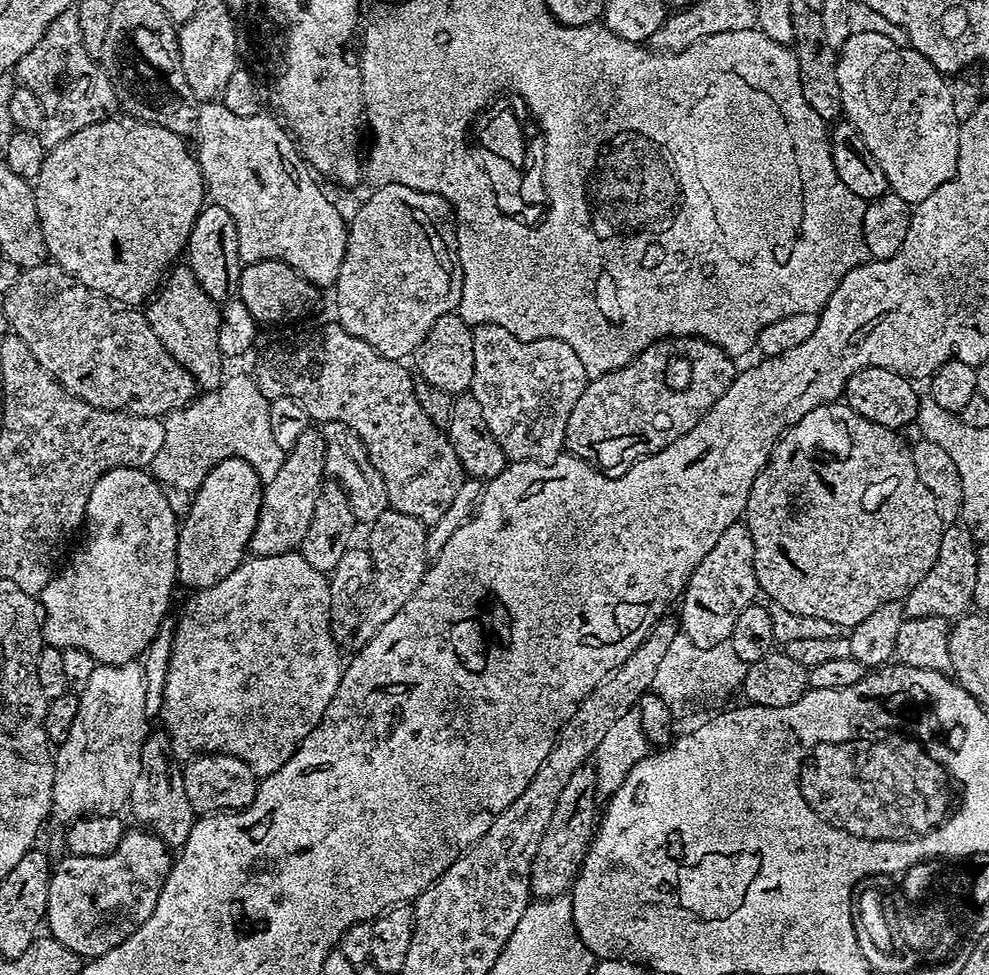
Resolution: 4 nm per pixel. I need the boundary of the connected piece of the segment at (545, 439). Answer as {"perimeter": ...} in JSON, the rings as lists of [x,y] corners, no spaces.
{"perimeter":[[[477,324],[472,328],[474,338],[474,378],[470,394],[478,398],[482,406],[482,418],[490,426],[490,434],[498,438],[505,457],[509,461],[529,460],[539,464],[552,464],[565,451],[564,435],[570,410],[578,402],[582,390],[590,379],[590,373],[578,354],[564,340],[542,338],[519,340],[510,330],[502,330],[497,324]]]}

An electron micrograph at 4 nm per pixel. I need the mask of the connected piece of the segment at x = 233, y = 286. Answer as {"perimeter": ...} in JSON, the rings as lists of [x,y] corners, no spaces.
{"perimeter":[[[208,202],[201,208],[198,218],[194,218],[194,226],[190,230],[186,249],[186,266],[198,278],[198,286],[206,290],[206,294],[218,305],[233,299],[234,290],[239,289],[242,261],[238,254],[238,234],[234,226],[234,218],[226,214],[222,206]]]}

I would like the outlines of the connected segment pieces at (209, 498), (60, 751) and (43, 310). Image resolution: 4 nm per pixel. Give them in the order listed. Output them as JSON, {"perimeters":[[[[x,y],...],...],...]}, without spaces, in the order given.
{"perimeters":[[[[229,456],[216,461],[212,468],[204,475],[204,481],[191,497],[192,505],[188,508],[188,517],[183,517],[178,528],[176,538],[176,574],[181,585],[199,590],[209,588],[222,578],[226,578],[238,565],[246,559],[246,549],[252,543],[254,526],[258,522],[260,513],[260,497],[262,495],[262,481],[260,475],[244,460],[236,456]]],[[[137,661],[122,665],[97,665],[86,690],[79,693],[78,715],[53,757],[55,774],[49,812],[52,822],[64,826],[83,815],[113,815],[127,805],[130,790],[141,770],[141,750],[150,732],[145,720],[148,706],[146,682],[138,665]]],[[[45,262],[33,268],[23,269],[17,280],[8,288],[4,297],[6,297],[4,300],[4,316],[8,319],[9,326],[12,327],[9,328],[11,335],[22,338],[22,342],[26,342],[26,346],[30,350],[30,354],[34,354],[38,366],[42,366],[42,370],[49,372],[68,391],[69,396],[72,396],[75,400],[81,400],[95,408],[105,408],[108,412],[129,412],[131,416],[163,418],[169,412],[177,412],[180,408],[184,408],[197,399],[198,385],[196,381],[166,350],[166,346],[162,346],[158,334],[154,334],[154,330],[150,330],[147,315],[139,307],[115,303],[108,297],[82,286],[69,272],[62,271],[59,264]]]]}

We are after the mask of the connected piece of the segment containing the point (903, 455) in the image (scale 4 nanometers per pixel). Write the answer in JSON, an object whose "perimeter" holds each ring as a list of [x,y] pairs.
{"perimeter":[[[843,402],[823,404],[810,414],[806,414],[797,424],[791,424],[783,436],[777,440],[768,455],[766,466],[754,478],[754,486],[750,490],[746,523],[750,530],[750,538],[754,542],[754,574],[756,587],[769,597],[771,603],[782,606],[794,614],[811,614],[813,618],[826,618],[826,622],[834,622],[841,629],[850,630],[862,618],[874,614],[878,606],[891,600],[903,601],[904,597],[934,566],[938,558],[938,550],[942,542],[945,525],[938,518],[938,510],[934,506],[934,498],[930,490],[926,490],[922,478],[918,478],[918,470],[914,470],[914,458],[909,441],[904,441],[899,431],[878,426],[862,414],[855,412],[851,406]]]}

